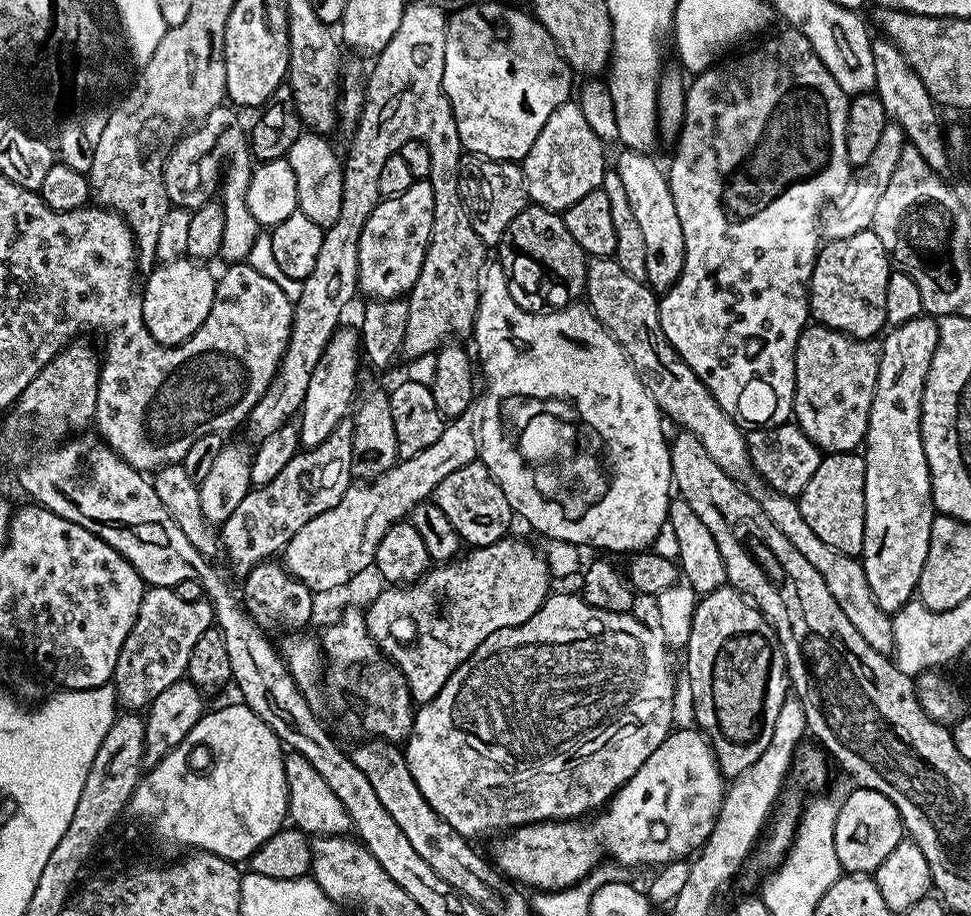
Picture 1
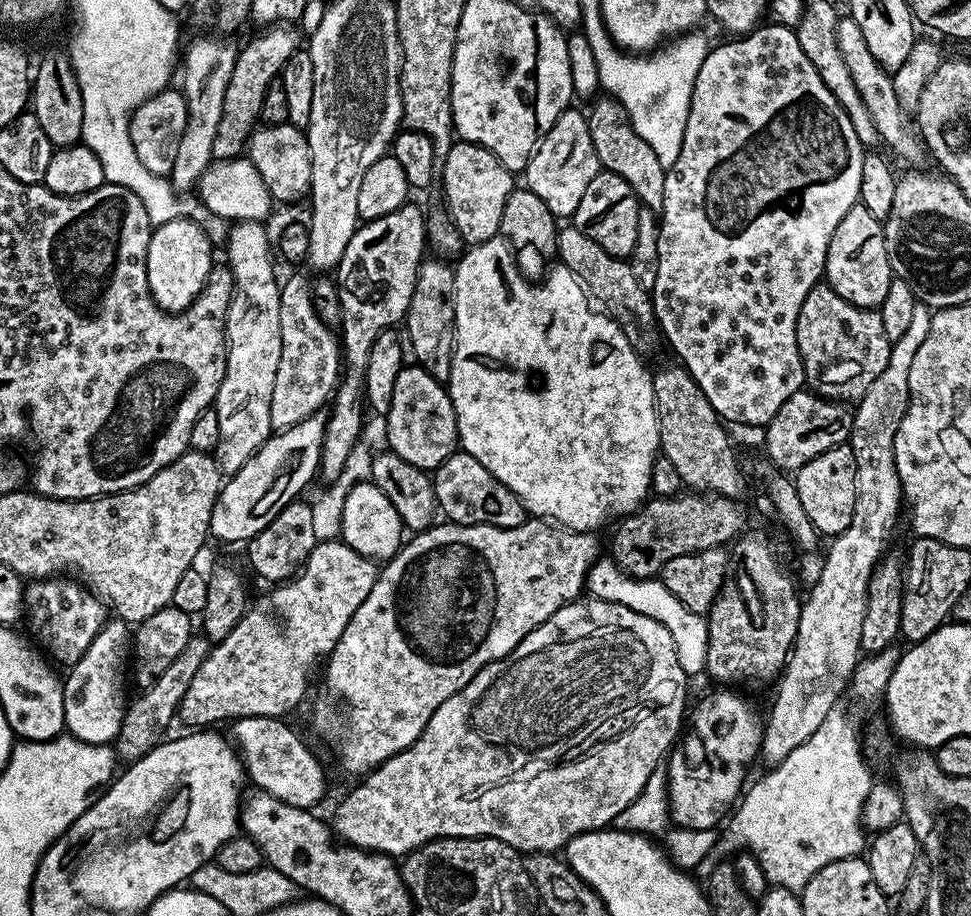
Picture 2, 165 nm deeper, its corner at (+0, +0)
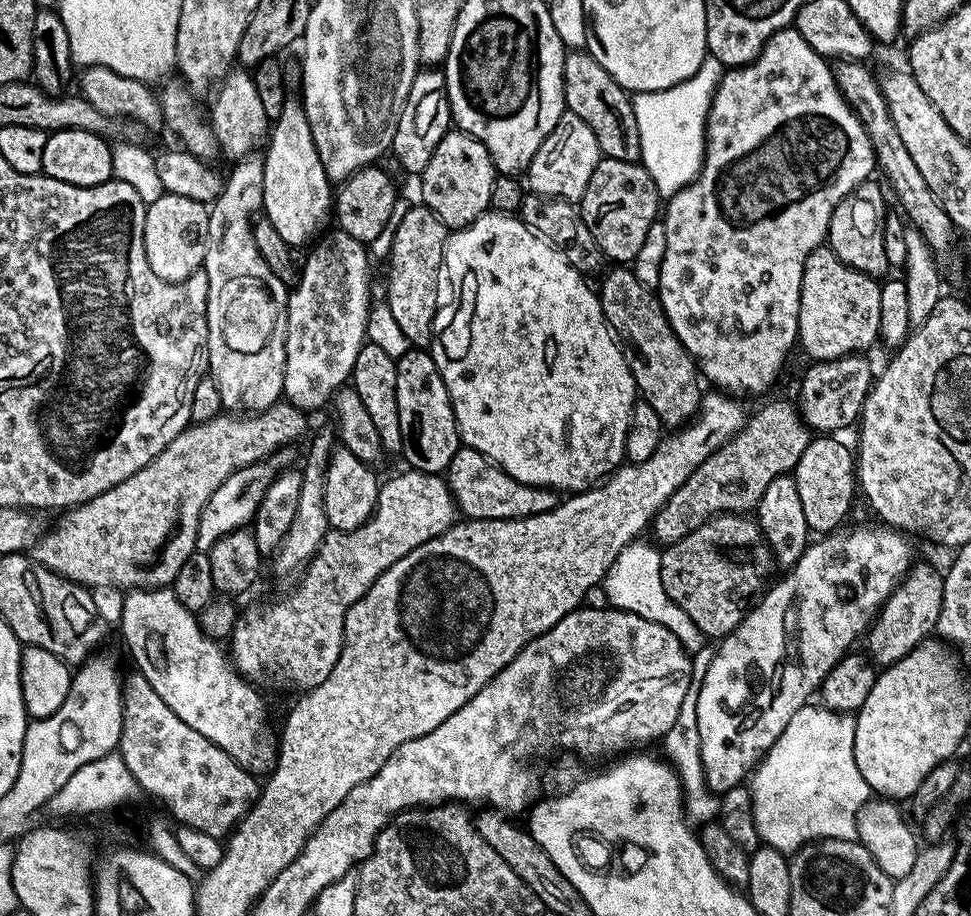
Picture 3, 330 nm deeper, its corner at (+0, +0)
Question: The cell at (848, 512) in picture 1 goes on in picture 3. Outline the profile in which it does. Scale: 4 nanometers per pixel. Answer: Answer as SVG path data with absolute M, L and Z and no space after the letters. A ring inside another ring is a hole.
M817 435L802 450L802 458L798 458L794 469L796 485L798 486L798 498L802 498L802 514L806 514L806 522L809 529L816 534L831 534L841 527L840 524L848 516L848 511L852 508L852 499L858 496L858 479L856 475L856 461L853 449L847 448L842 441L836 440L835 435Z

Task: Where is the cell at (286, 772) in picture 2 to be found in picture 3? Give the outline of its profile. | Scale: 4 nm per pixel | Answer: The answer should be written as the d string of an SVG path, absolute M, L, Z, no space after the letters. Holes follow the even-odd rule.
M171 587L142 588L127 593L124 605L120 608L120 632L128 643L128 652L132 655L135 667L144 675L146 682L154 686L158 698L190 726L190 730L198 730L202 738L210 738L214 746L226 750L234 762L238 762L247 772L253 774L271 773L278 755L278 744L268 733L268 712L264 709L264 700L257 689L245 680L236 670L229 653L224 652L219 643L211 640L200 629L196 613L186 610L182 602L172 593Z

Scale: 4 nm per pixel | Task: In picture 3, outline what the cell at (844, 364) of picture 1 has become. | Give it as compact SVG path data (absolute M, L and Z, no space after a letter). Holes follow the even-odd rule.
M827 246L813 250L810 258L806 258L806 266L802 274L802 290L798 306L798 344L809 357L809 361L837 360L843 356L854 356L867 353L868 347L880 338L878 313L882 298L880 297L881 281L875 276L867 276L842 262L838 254Z

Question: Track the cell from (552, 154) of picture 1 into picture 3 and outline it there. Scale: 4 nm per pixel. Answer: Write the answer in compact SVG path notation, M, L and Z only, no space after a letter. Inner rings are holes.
M565 110L558 118L554 130L550 130L542 146L538 146L538 154L534 154L528 164L527 187L538 196L578 202L586 194L586 182L590 182L590 174L594 174L594 166L598 166L601 158L602 153L594 138L594 130L590 130L590 126L586 126L586 122L578 118L578 114Z

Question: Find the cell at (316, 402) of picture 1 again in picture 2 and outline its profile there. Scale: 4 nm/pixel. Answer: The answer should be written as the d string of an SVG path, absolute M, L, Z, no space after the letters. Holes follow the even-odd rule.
M318 411L313 416L307 416L302 422L269 436L268 441L237 472L231 473L223 481L210 518L211 535L225 540L228 544L236 544L239 540L241 542L252 540L262 529L270 526L270 522L274 522L274 518L284 509L285 504L290 504L297 499L301 495L300 491L311 482L312 476L314 480L317 475L325 427L325 413Z

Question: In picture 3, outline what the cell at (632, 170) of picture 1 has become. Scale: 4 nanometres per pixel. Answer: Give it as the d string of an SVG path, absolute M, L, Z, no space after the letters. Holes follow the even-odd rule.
M572 50L564 58L564 103L567 111L578 114L590 130L594 130L594 138L598 142L601 153L610 158L618 158L622 162L637 162L640 159L640 139L638 138L638 122L634 118L632 101L629 93L586 50Z

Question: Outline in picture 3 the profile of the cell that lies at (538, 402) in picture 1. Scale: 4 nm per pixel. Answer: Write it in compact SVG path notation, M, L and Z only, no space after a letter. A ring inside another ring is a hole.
M489 210L470 227L455 229L449 235L444 247L442 276L446 281L447 299L436 309L430 351L452 400L461 441L467 447L478 450L487 460L494 461L503 472L510 474L510 478L535 488L551 488L557 494L579 494L593 482L603 481L621 467L626 460L626 434L632 417L632 407L638 403L638 393L632 371L624 357L624 349L604 321L600 297L594 291L593 285L591 288L584 281L587 280L585 273L570 266L570 262L566 262L566 258L554 245L547 244L541 236L525 226L523 220L512 214Z

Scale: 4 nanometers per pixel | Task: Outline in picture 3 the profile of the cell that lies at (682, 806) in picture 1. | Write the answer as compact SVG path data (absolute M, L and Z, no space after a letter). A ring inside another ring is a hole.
M887 526L879 527L852 528L849 532L837 530L825 535L823 538L817 539L820 540L817 544L816 541L809 543L808 549L802 554L802 558L798 558L798 562L791 565L785 571L788 573L785 574L784 580L778 581L776 585L773 583L765 591L764 595L756 601L752 611L748 613L747 618L732 633L719 641L720 649L713 654L712 661L709 662L708 669L704 672L704 677L701 680L699 677L698 687L694 692L694 700L696 696L696 720L694 720L694 727L698 730L698 738L702 742L704 781L706 781L708 788L712 792L723 794L726 790L730 790L734 786L744 784L751 777L756 765L764 759L764 755L770 750L770 746L774 746L774 742L782 734L782 730L786 730L786 722L790 722L790 718L794 718L794 714L798 714L798 710L803 708L805 704L809 703L817 695L820 684L826 678L826 674L830 674L833 666L851 649L848 647L859 636L861 639L867 633L872 621L876 618L876 613L883 606L884 601L890 598L890 594L896 589L897 584L904 579L904 574L910 567L910 559L908 560L909 537L895 528L889 528Z

